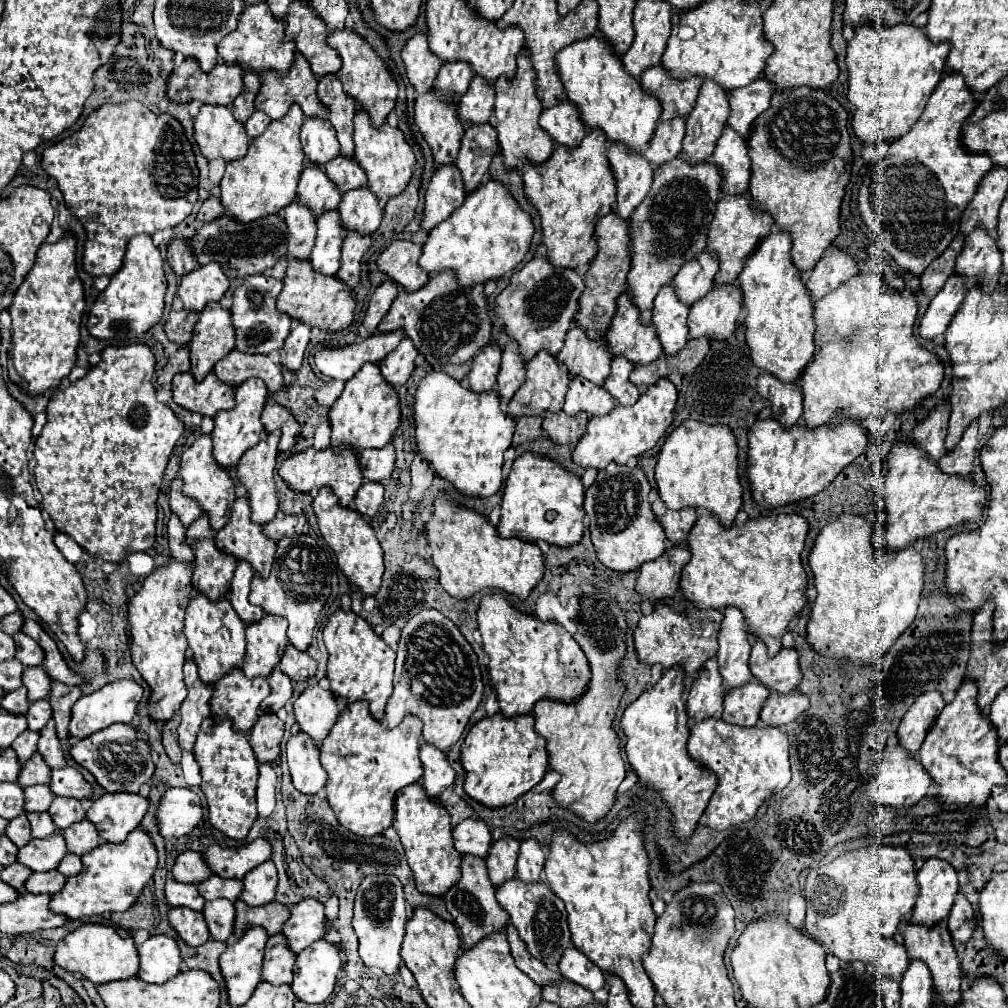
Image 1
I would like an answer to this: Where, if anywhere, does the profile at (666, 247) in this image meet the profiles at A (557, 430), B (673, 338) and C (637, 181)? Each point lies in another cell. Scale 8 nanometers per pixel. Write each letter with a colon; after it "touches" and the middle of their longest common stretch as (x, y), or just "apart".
A: apart
B: touches (654, 300)
C: touches (644, 196)

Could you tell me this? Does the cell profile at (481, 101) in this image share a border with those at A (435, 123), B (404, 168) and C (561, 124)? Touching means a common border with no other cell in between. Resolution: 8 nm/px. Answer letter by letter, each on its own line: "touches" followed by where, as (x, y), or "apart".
A: touches (457, 118)
B: apart
C: apart

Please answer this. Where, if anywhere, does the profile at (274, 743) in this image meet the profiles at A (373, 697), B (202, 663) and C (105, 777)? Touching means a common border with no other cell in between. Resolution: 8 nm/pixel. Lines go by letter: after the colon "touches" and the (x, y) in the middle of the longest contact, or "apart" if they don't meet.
A: apart
B: apart
C: apart

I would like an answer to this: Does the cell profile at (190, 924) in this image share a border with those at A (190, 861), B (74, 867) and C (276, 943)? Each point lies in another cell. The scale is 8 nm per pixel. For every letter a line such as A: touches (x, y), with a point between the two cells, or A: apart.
A: apart
B: apart
C: apart

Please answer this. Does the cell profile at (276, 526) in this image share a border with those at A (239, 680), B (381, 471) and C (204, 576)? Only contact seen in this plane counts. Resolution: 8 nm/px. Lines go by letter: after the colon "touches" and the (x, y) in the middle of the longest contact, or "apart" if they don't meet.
A: apart
B: apart
C: apart

